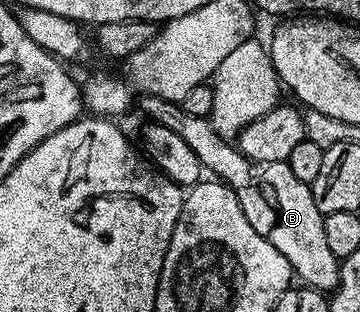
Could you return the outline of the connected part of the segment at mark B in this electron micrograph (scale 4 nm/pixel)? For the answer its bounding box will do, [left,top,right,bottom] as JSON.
[140,94,341,292]

